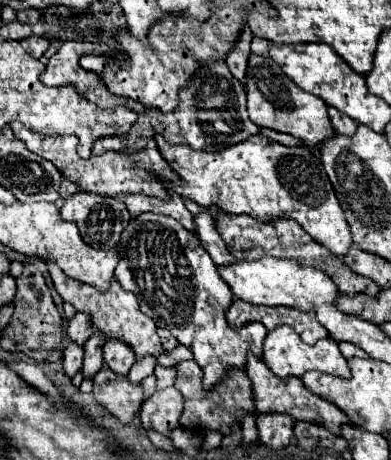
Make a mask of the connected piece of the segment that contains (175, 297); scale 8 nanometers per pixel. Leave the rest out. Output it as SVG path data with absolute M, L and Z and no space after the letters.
M141 213L129 221L129 225L121 233L121 241L117 245L119 263L115 267L115 277L125 291L131 291L145 315L149 315L157 327L167 327L175 335L175 339L189 347L195 355L197 365L203 369L203 389L211 389L229 367L245 369L247 353L261 357L261 345L267 335L263 323L251 321L243 327L231 327L225 319L225 309L233 303L233 293L229 285L219 277L215 263L209 253L199 245L195 233L187 231L177 219L171 219L163 213Z

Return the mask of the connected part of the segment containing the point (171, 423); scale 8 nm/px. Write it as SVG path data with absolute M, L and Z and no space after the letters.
M167 387L163 391L155 391L149 399L143 401L139 417L145 429L155 429L159 433L167 433L179 427L179 415L183 409L183 397L175 387Z

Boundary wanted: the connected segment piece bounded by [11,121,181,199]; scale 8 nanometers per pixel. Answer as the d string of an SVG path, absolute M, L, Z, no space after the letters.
M11 121L11 129L13 129L15 137L25 141L25 145L33 153L41 155L43 159L53 161L57 165L57 169L63 173L63 177L79 183L79 187L83 191L91 191L91 193L99 193L99 195L111 195L111 197L119 197L123 193L145 193L145 195L155 195L155 197L167 199L169 191L155 177L149 177L147 173L157 173L157 175L165 177L167 181L181 183L179 177L169 169L165 159L159 155L157 143L153 137L143 149L139 149L139 153L111 153L111 151L107 151L99 157L91 155L89 159L81 159L77 155L77 137L75 135L47 137L43 133L31 133L31 129L27 129L25 125L19 125L19 121Z

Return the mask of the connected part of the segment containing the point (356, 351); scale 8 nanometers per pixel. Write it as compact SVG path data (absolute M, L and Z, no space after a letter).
M340 342L338 343L338 345L342 355L346 359L351 359L351 357L359 357L359 358L369 357L365 351L363 351L361 348L357 347L352 343Z

